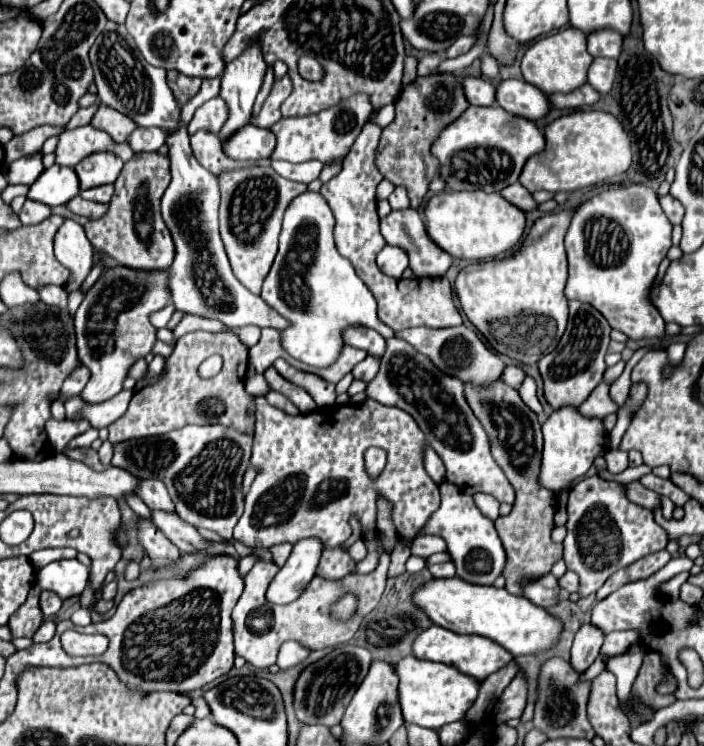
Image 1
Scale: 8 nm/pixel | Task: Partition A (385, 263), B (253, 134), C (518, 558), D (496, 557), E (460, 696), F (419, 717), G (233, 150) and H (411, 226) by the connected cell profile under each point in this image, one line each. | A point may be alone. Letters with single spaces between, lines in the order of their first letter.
A
B G
C
D
E F
H

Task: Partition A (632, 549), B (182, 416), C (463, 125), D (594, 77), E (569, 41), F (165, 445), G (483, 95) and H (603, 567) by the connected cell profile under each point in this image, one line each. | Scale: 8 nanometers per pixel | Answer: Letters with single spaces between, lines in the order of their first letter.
A H
B
C
D
E
F
G

